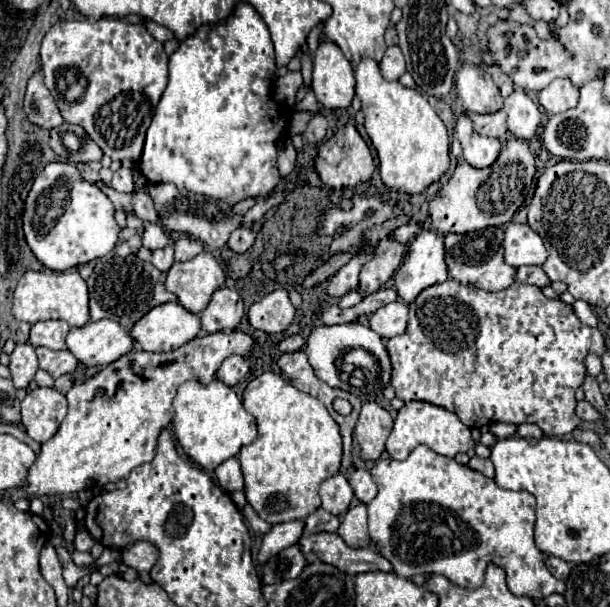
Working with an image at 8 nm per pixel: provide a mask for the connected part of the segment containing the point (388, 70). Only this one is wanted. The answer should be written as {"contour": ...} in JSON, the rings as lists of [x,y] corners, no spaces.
{"contour":[[[390,45],[382,57],[380,65],[380,73],[386,81],[396,81],[406,73],[406,65],[404,65],[404,55],[400,51],[398,45]]]}

